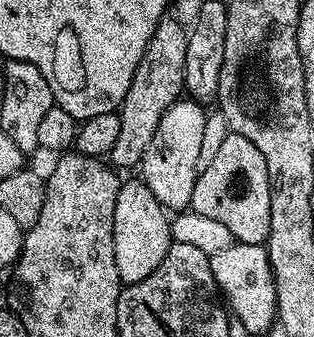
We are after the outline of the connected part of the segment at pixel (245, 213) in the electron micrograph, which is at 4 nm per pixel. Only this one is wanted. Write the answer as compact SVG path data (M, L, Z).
M229 133L221 143L209 168L200 170L193 188L190 209L196 210L201 216L210 216L212 220L221 220L225 228L229 228L232 239L236 243L243 242L244 247L263 246L269 236L269 200L271 189L269 188L269 168L265 168L265 156L257 152L257 144L245 140L245 136Z

